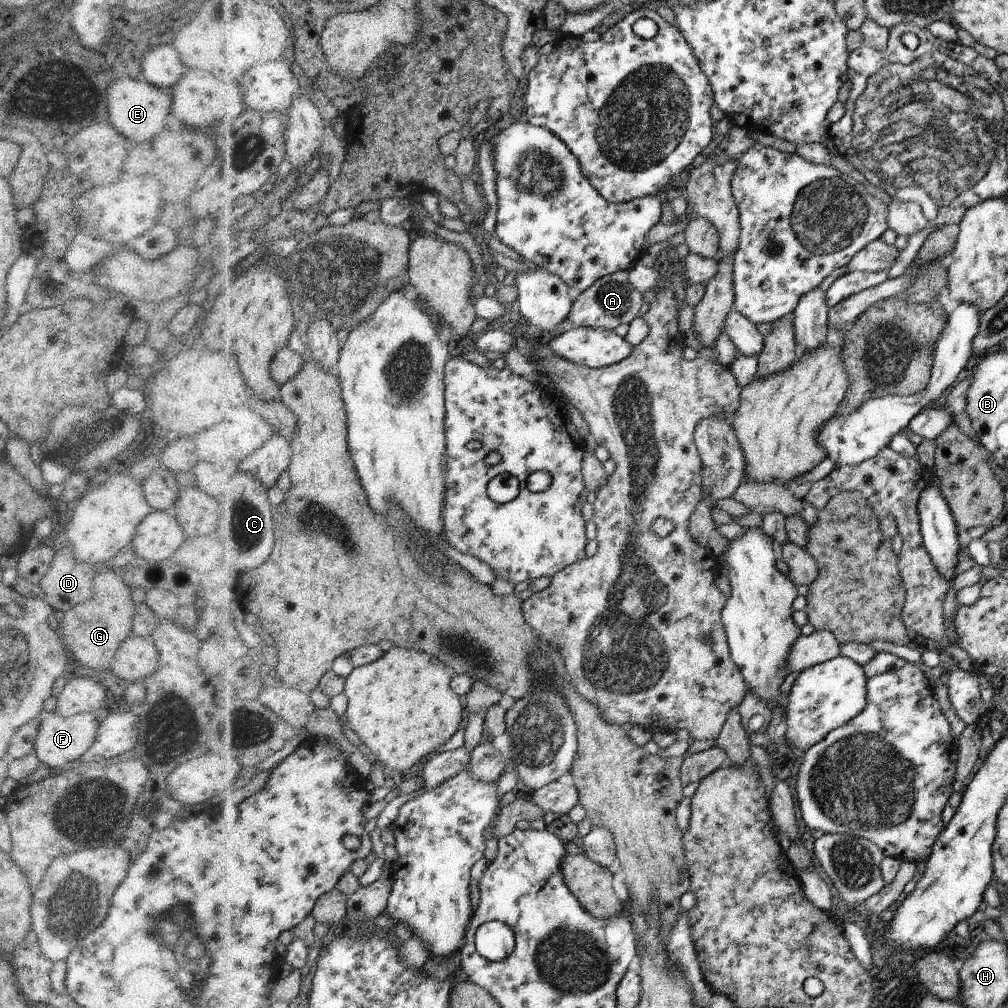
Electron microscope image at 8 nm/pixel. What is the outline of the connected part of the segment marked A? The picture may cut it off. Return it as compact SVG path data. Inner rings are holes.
M618 271L612 275L598 279L588 290L582 292L569 312L569 320L576 326L592 327L593 329L606 329L613 331L620 324L630 324L640 312L644 296L629 281L629 271Z

